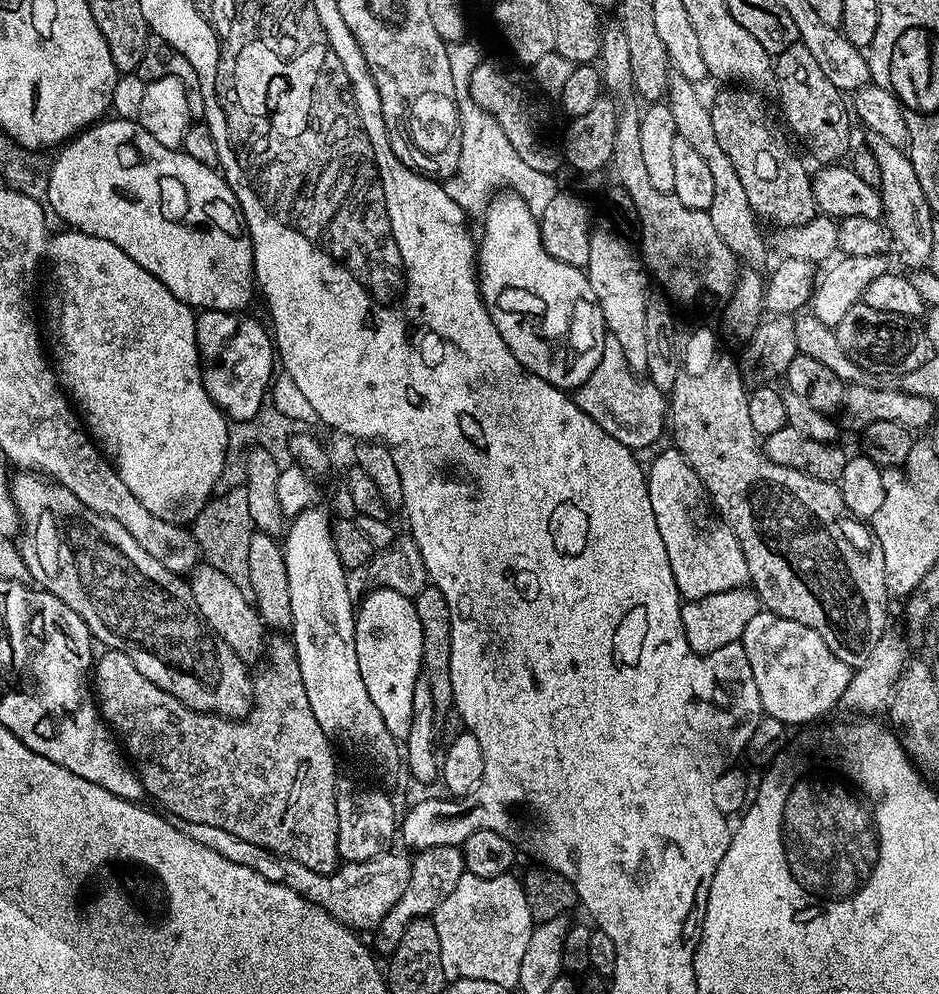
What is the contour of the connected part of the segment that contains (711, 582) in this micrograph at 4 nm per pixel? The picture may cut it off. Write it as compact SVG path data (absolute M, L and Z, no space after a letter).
M674 446L668 448L647 467L647 490L681 599L697 600L745 587L749 583L749 566L741 544L731 528L711 512L704 484L685 456Z

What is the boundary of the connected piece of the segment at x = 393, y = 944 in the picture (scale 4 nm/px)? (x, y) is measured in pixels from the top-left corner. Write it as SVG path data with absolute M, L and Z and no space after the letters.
M457 846L425 848L417 851L411 857L410 863L412 869L407 890L402 894L402 898L398 898L398 902L394 902L390 914L386 914L386 918L382 918L382 922L375 929L376 944L374 943L374 948L377 953L391 954L398 946L399 940L402 939L402 930L406 930L406 926L410 926L412 920L431 917L444 896L450 894L465 873L464 853Z

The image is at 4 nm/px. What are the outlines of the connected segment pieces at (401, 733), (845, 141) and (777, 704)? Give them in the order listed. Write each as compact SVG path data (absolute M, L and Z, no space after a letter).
M381 586L372 589L363 600L359 601L356 612L356 653L358 654L358 670L362 670L362 682L366 682L366 694L370 694L374 706L378 706L378 714L386 722L386 730L403 742L406 734L410 734L410 722L414 714L414 682L422 675L422 622L418 622L418 614L413 597L404 596L395 587Z
M797 41L778 57L773 65L774 89L782 114L791 130L804 142L811 156L821 165L833 165L847 157L850 146L851 113L846 110L845 97L826 74L819 69L814 54Z
M762 610L746 622L746 630L740 635L739 643L746 650L746 662L750 662L750 674L754 674L754 683L758 686L758 698L764 707L764 716L778 718L778 722L795 726L808 724L819 716L824 716L833 707L839 705L842 694L846 694L846 686L852 681L852 669L842 658L838 658L818 638L810 626L802 626L802 622L790 622L790 618L782 618L773 612Z

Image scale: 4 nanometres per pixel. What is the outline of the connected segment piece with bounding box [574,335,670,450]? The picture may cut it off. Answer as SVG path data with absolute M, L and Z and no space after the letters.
M609 335L604 341L604 357L602 362L575 389L574 399L577 406L584 411L610 438L618 438L622 446L633 450L648 448L660 440L660 435L665 435L666 425L670 420L670 400L665 393L658 390L647 378L641 378L633 372L630 362L626 362L626 354L622 354L622 346L618 338Z

